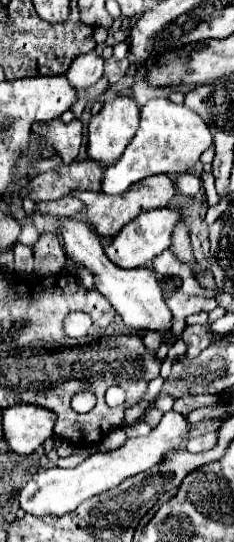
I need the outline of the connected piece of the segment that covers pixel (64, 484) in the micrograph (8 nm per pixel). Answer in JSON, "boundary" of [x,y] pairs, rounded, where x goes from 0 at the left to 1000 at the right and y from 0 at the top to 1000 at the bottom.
{"boundary":[[[718,758],[692,769],[692,777],[624,806],[547,810],[513,828],[385,839],[316,865],[214,862],[214,865],[162,869],[85,906],[85,935],[145,954],[214,954],[214,950],[239,954],[239,950],[316,943],[376,917],[470,906],[496,895],[513,895],[530,884],[667,862],[692,851],[692,843],[718,832],[744,832],[778,814],[795,814],[803,803],[812,803],[812,780],[795,777],[795,769],[778,769],[752,758]]]}

